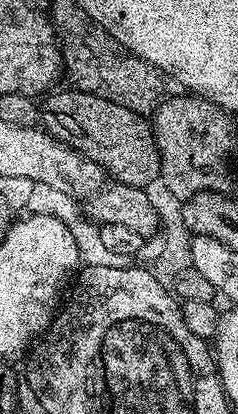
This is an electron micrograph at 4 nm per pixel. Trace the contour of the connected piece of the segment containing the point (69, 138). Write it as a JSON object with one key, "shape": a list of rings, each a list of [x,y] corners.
{"shape":[[[53,91],[43,97],[39,123],[44,131],[90,158],[114,178],[115,183],[142,189],[147,189],[148,184],[155,185],[160,178],[160,151],[151,123],[141,113],[118,106],[118,102],[98,98],[89,92],[67,91]]]}

